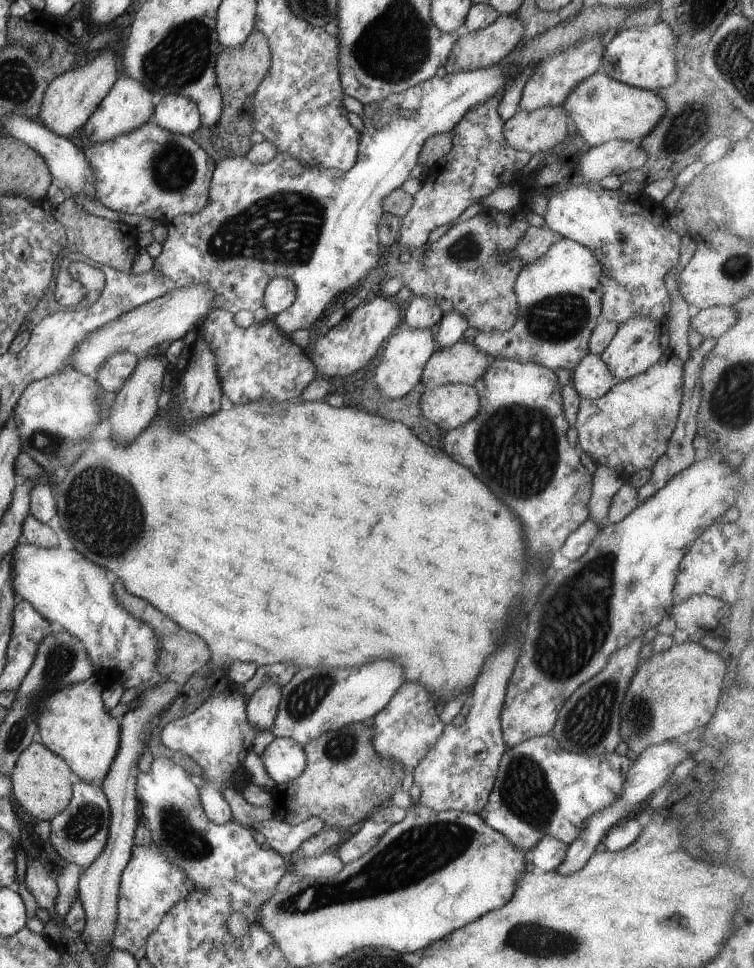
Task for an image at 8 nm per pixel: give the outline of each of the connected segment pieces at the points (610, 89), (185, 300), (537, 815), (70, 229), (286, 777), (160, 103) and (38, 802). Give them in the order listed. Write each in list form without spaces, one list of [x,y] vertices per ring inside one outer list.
[[[598,70],[579,82],[561,107],[574,120],[576,132],[590,147],[595,147],[615,140],[639,143],[660,122],[667,106],[653,90],[624,84]]]
[[[194,285],[173,290],[152,302],[140,305],[126,314],[107,322],[88,335],[69,356],[69,366],[86,376],[95,378],[104,363],[114,354],[122,351],[134,353],[137,357],[154,351],[162,344],[182,339],[188,330],[197,328],[213,307],[213,290],[206,285]]]
[[[552,734],[529,738],[509,747],[502,755],[495,785],[479,815],[488,826],[525,851],[544,837],[554,837],[571,845],[588,817],[603,811],[623,796],[632,763],[632,756],[619,756],[615,752],[602,757],[568,752]]]
[[[72,197],[67,198],[61,204],[54,206],[54,218],[64,226],[66,230],[68,248],[73,252],[81,253],[94,259],[94,262],[103,264],[124,273],[132,273],[134,259],[138,252],[138,229],[120,221],[109,221],[84,210]]]
[[[286,737],[275,738],[261,756],[268,774],[277,782],[289,783],[298,778],[307,765],[302,745]]]
[[[177,94],[157,98],[149,122],[177,135],[194,136],[203,130],[201,114],[196,103]]]
[[[36,739],[24,752],[21,752],[11,774],[11,785],[19,806],[30,816],[38,820],[52,820],[70,804],[74,779],[75,776],[68,763]]]

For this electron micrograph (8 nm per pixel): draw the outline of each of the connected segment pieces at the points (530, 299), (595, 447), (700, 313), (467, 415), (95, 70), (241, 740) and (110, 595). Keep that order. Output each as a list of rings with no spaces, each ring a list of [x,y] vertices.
[[[562,237],[549,246],[546,254],[537,258],[536,262],[522,267],[518,273],[514,290],[519,313],[514,326],[501,333],[498,331],[472,333],[468,337],[469,341],[494,359],[512,359],[523,363],[535,362],[547,366],[554,372],[558,368],[567,368],[572,371],[589,353],[589,336],[597,325],[601,313],[600,273],[601,264],[591,250],[572,239]]]
[[[668,353],[643,373],[625,381],[616,381],[604,396],[596,400],[581,399],[576,422],[572,425],[578,432],[581,451],[589,454],[598,465],[609,466],[625,479],[642,468],[651,470],[667,451],[669,438],[677,423],[683,397],[683,363],[679,356]]]
[[[731,306],[708,307],[697,310],[691,318],[691,330],[697,330],[704,338],[724,334],[738,321],[737,312]]]
[[[444,385],[420,389],[420,408],[423,415],[444,432],[471,421],[481,409],[474,385]]]
[[[102,52],[100,56],[92,58],[92,62],[88,62],[86,66],[74,67],[57,76],[43,94],[38,121],[58,136],[67,139],[79,138],[83,126],[112,90],[112,85],[118,80],[120,72],[120,64],[116,62],[114,54]]]
[[[232,686],[217,697],[210,697],[189,716],[168,723],[160,732],[164,745],[174,752],[182,752],[188,755],[195,763],[199,764],[202,776],[201,780],[197,781],[199,784],[200,800],[207,817],[217,825],[223,825],[233,820],[230,805],[222,796],[222,791],[226,788],[225,784],[231,778],[231,774],[243,766],[244,757],[248,754],[248,750],[252,749],[252,742],[259,734],[259,731],[247,721],[246,703],[246,696],[240,689]]]
[[[19,542],[13,550],[12,584],[18,599],[29,602],[46,620],[73,634],[88,651],[95,664],[95,674],[104,689],[114,682],[122,680],[124,689],[136,689],[138,692],[154,688],[167,678],[156,670],[159,646],[155,632],[145,622],[131,615],[114,596],[113,587],[120,584],[119,578],[104,567],[94,564],[74,549],[63,550],[60,547],[47,549],[26,542]]]

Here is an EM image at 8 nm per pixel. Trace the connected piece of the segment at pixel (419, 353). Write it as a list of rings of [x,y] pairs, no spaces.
[[[401,322],[394,334],[384,342],[384,350],[380,356],[380,362],[374,372],[374,384],[377,390],[389,399],[398,400],[406,396],[414,388],[420,389],[421,374],[427,360],[439,349],[434,330],[413,329]]]

